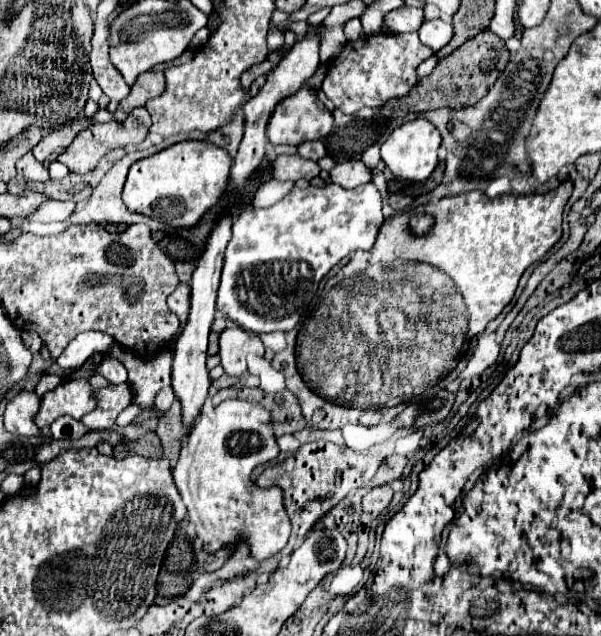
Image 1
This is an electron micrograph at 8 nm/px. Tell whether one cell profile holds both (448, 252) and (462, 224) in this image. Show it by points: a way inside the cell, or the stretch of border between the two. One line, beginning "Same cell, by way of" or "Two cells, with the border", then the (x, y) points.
Same cell, by way of (456, 238)

